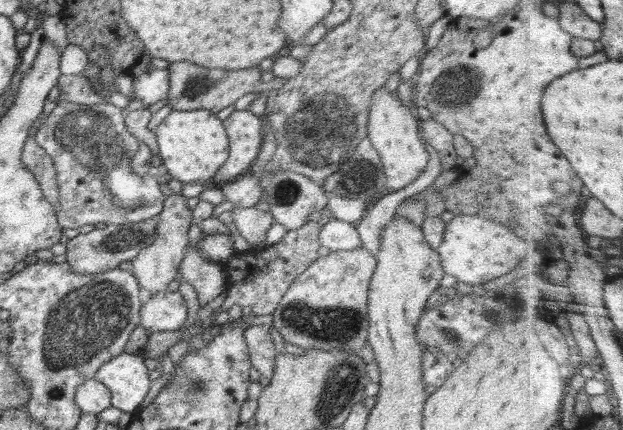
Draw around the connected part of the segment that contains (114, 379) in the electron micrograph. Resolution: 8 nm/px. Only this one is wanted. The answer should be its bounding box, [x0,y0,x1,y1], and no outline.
[94,353,152,414]

